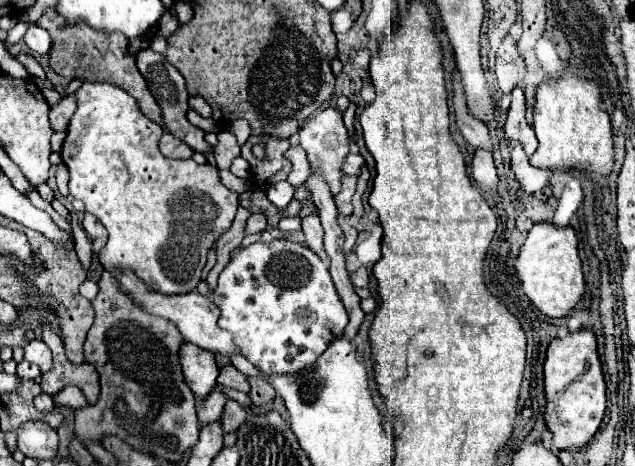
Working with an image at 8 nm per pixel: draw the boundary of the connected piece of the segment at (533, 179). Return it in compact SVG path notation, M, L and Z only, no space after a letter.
M515 146L511 152L511 170L513 170L521 190L527 194L539 192L551 174L549 170L539 170L539 168L531 166L529 158L521 146Z

